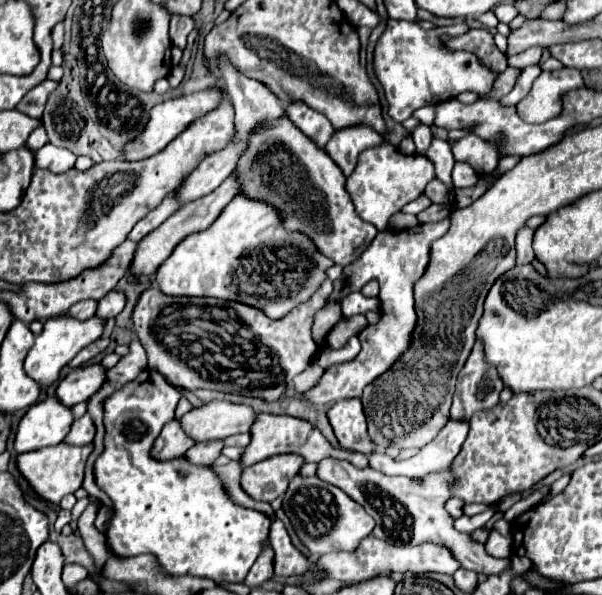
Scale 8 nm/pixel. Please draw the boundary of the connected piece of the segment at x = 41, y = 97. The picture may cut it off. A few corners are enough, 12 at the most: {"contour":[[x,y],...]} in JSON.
{"contour":[[52,80],[30,90],[16,106],[32,118],[42,118],[50,92],[58,86]]}

